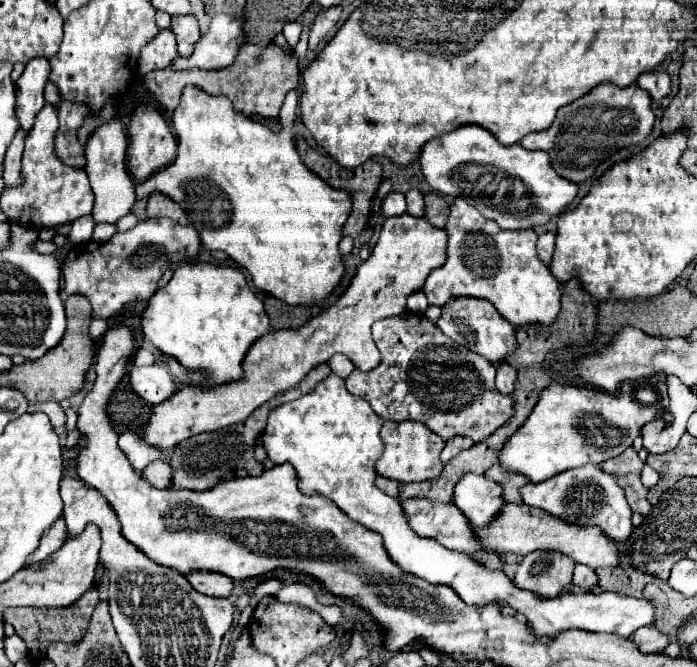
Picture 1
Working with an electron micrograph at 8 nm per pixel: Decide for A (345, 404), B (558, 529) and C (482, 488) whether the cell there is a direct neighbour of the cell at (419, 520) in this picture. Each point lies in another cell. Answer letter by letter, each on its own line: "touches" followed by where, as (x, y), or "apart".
A: touches (443, 544)
B: touches (481, 544)
C: touches (461, 512)

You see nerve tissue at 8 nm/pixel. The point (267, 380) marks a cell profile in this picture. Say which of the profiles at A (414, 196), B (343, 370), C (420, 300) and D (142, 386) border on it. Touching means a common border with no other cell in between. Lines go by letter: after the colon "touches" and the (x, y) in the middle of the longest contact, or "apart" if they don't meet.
A: touches (412, 215)
B: touches (344, 356)
C: touches (409, 296)
D: touches (167, 398)

